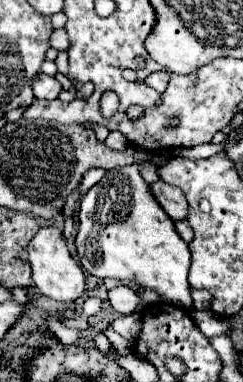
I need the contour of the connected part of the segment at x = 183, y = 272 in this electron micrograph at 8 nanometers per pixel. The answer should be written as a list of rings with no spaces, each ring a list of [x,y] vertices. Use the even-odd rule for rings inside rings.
[[[138,166],[108,170],[80,200],[80,230],[76,248],[80,264],[96,278],[134,280],[142,288],[156,290],[162,300],[190,308],[190,252],[178,236],[174,222],[156,202],[150,184],[140,176]]]

